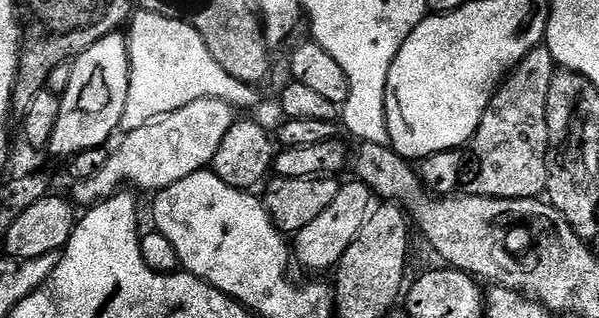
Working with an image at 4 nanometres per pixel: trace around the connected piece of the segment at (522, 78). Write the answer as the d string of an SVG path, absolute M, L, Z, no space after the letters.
M540 45L506 76L505 82L494 91L494 99L488 104L474 135L454 150L445 150L421 159L420 177L427 190L438 196L471 194L485 198L536 198L545 195L548 180L548 88L552 88L552 76L556 63L546 45Z

